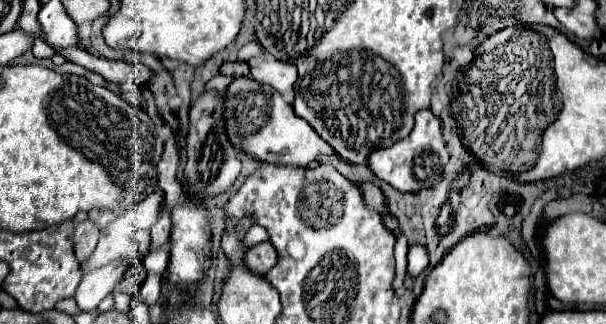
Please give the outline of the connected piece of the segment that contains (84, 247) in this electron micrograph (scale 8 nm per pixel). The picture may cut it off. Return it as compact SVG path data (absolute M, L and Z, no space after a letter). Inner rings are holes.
M84 220L74 228L74 256L80 266L88 260L88 256L96 248L96 242L98 242L98 228L92 222Z

